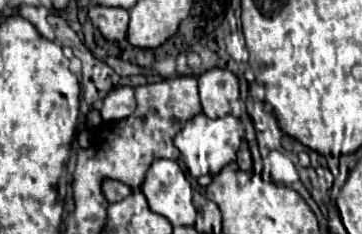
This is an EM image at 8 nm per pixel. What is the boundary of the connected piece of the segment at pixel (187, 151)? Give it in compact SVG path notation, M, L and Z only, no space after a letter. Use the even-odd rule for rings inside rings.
M197 114L175 136L175 146L179 148L181 160L185 162L187 170L193 178L199 178L203 174L215 176L223 166L227 166L229 162L235 160L235 154L239 150L239 144L243 140L243 136L245 136L243 124L231 114L227 114L223 118L215 118L215 120L207 118L205 114Z

